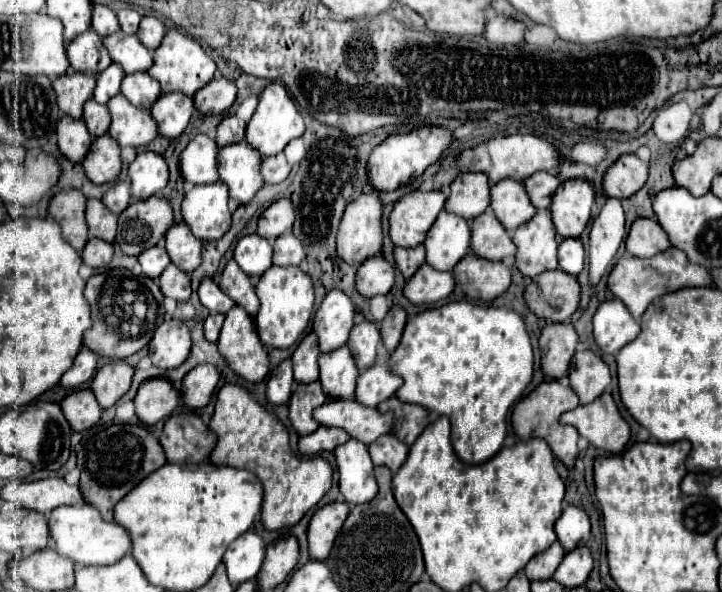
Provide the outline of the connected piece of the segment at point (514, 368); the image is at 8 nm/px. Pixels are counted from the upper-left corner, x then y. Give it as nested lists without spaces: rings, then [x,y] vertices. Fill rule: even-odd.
[[[457,301],[409,319],[401,343],[389,357],[389,369],[403,379],[397,399],[449,417],[457,457],[475,465],[501,449],[507,413],[533,377],[533,349],[525,323],[515,311]]]

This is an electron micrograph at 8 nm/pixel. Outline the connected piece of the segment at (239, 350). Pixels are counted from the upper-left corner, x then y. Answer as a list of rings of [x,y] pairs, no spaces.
[[[233,307],[219,335],[219,353],[225,357],[231,371],[249,383],[259,383],[269,371],[269,357],[257,337],[253,319],[243,307]]]

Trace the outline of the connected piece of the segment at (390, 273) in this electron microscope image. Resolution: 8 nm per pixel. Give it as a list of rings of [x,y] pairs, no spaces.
[[[381,255],[379,257],[369,257],[357,271],[355,287],[361,297],[375,297],[375,295],[385,295],[393,287],[395,271],[393,265],[387,263]]]

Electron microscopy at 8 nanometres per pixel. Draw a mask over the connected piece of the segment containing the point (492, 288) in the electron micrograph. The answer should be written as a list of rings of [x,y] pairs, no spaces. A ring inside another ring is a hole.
[[[467,253],[453,269],[457,287],[471,299],[493,301],[503,295],[511,283],[511,271],[503,263],[493,263]]]

